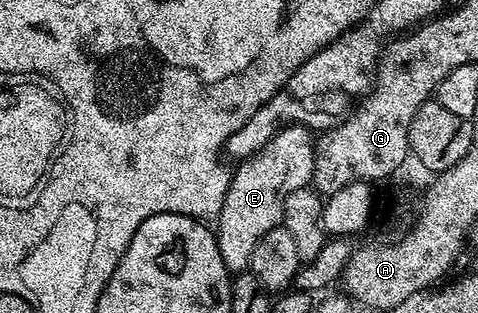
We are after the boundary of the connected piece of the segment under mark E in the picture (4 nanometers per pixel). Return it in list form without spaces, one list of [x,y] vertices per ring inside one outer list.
[[[294,125],[284,127],[263,149],[259,149],[250,159],[240,160],[232,172],[227,197],[223,209],[215,217],[215,234],[223,265],[231,273],[249,271],[251,253],[255,245],[271,229],[282,226],[285,218],[285,202],[295,189],[303,189],[313,182],[315,153],[314,132],[308,127]]]

